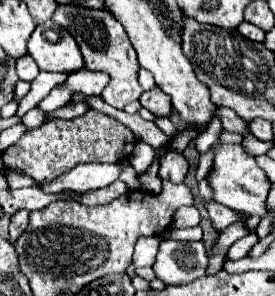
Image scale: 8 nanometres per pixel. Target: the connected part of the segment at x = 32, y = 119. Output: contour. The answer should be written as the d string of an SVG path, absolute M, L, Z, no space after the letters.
M34 108L21 118L21 122L25 125L27 130L38 128L45 122L45 113L41 112L38 108Z

